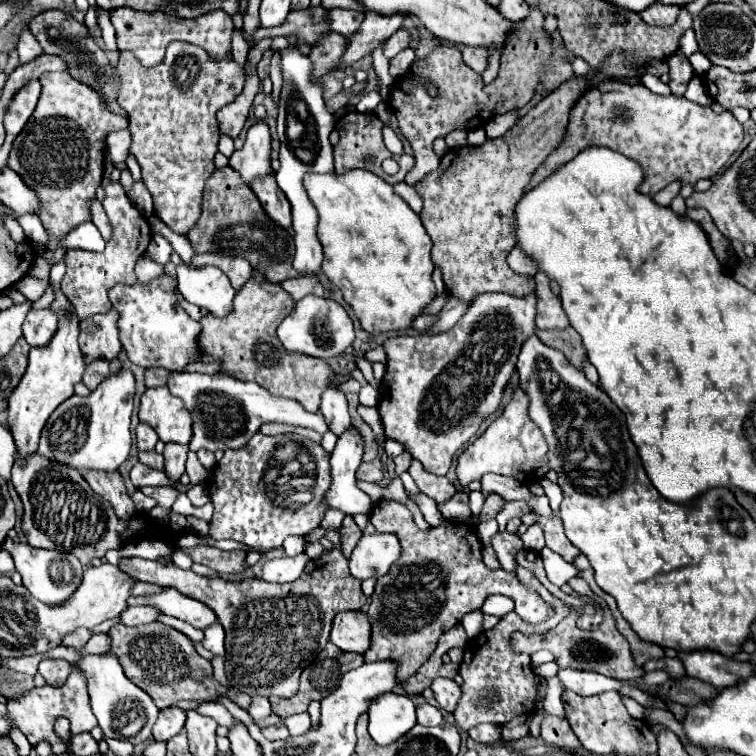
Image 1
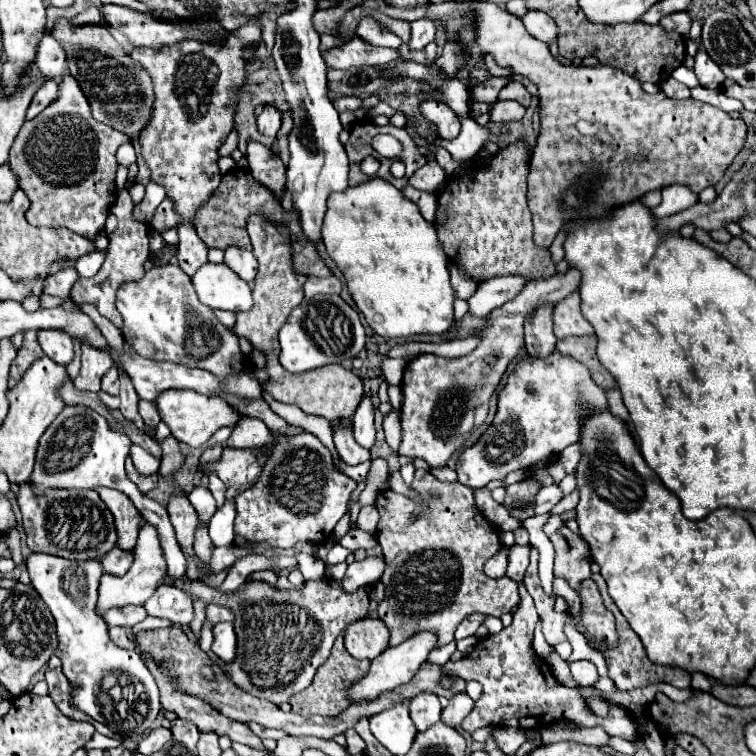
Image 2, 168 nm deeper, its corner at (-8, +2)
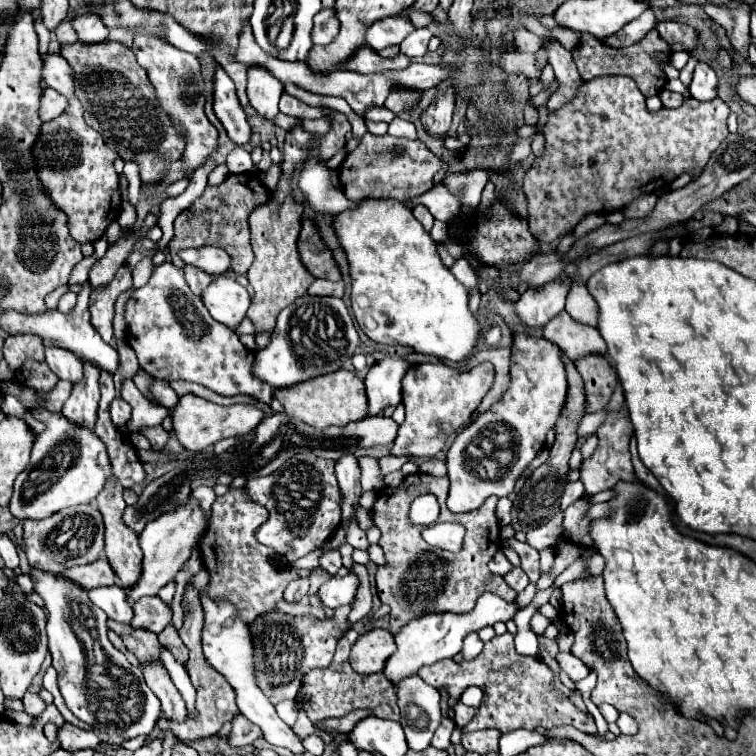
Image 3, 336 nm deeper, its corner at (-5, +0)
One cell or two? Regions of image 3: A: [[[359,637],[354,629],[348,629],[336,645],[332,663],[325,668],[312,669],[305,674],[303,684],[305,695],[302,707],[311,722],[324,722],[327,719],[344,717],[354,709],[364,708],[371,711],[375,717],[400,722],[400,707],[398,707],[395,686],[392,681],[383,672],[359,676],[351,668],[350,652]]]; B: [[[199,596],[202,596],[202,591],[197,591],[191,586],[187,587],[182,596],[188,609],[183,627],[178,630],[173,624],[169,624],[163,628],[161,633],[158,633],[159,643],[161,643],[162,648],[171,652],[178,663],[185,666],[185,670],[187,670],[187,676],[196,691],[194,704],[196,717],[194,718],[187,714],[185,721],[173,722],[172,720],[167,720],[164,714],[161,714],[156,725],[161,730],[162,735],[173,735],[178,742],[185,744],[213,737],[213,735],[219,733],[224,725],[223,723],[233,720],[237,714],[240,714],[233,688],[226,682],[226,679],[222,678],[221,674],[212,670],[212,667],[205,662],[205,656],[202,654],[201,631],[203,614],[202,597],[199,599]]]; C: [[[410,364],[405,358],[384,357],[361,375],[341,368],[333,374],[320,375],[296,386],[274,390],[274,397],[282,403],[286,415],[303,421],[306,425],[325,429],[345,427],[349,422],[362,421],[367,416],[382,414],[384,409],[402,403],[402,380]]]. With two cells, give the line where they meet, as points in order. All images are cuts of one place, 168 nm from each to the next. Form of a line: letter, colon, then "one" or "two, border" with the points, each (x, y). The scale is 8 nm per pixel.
A: one
B: two, border (178, 630), (177, 634), (188, 651), (188, 657), (183, 663), (184, 665)
C: two, border (362, 376), (366, 396), (368, 415)

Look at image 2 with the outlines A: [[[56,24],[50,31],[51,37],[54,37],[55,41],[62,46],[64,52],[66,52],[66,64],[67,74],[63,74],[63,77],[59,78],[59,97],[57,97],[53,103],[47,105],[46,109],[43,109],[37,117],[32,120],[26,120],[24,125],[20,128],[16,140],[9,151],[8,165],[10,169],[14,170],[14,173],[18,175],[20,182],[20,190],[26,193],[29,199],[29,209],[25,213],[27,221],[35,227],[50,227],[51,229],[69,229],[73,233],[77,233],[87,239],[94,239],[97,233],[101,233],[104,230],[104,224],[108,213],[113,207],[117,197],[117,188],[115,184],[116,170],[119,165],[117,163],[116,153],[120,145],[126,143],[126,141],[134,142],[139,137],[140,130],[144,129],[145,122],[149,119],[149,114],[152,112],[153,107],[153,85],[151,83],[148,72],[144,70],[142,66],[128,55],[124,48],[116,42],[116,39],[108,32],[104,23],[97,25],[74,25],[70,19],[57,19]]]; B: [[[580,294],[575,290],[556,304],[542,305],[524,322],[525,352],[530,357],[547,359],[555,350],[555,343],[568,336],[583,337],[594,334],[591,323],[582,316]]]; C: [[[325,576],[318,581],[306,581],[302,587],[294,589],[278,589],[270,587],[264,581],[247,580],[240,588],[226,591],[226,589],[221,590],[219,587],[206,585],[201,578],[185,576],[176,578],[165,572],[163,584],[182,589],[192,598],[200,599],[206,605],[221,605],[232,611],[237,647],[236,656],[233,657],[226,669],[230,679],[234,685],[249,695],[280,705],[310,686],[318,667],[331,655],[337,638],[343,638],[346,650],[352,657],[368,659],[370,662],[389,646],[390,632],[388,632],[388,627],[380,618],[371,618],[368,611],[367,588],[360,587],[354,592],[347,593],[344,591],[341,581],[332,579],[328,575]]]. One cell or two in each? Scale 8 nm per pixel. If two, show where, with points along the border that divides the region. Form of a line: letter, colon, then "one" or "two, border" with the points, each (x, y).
A: two, border (67, 73), (79, 84), (90, 105), (91, 114), (99, 122), (123, 132), (129, 140)
B: two, border (553, 304), (551, 311), (552, 332), (557, 339)
C: two, border (369, 615), (353, 620), (343, 630), (342, 636)

